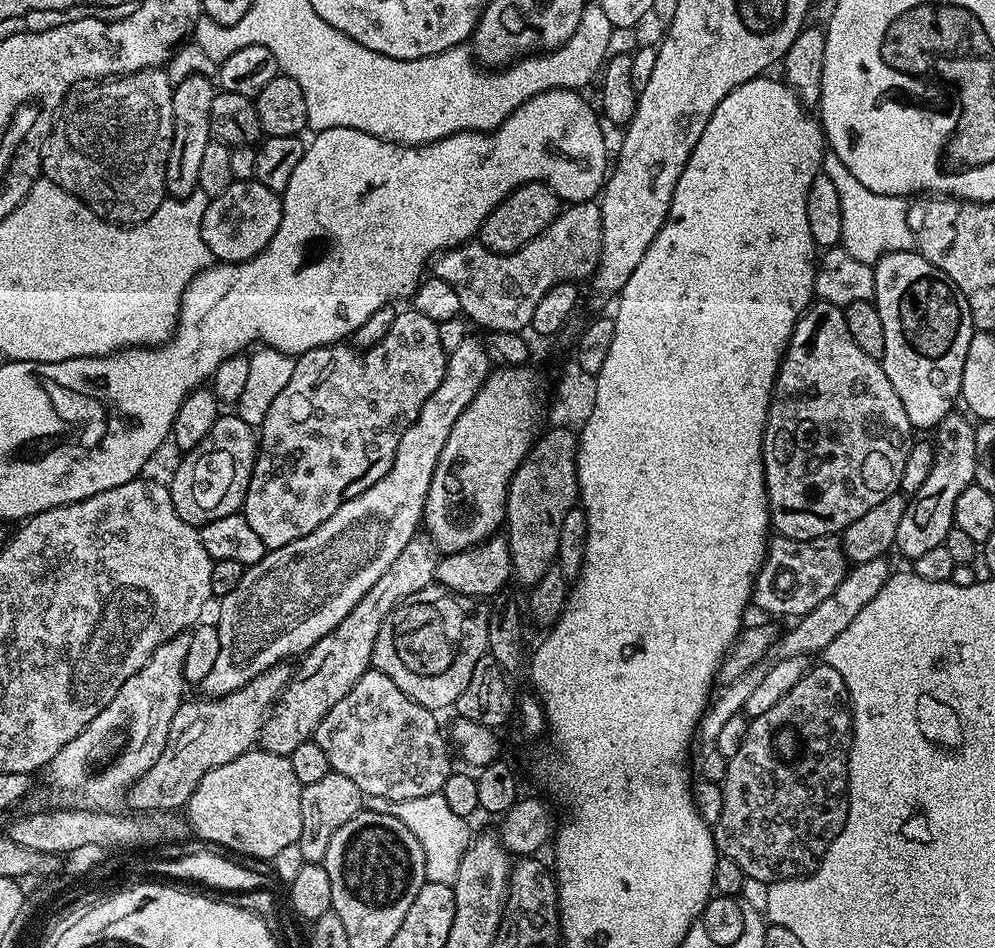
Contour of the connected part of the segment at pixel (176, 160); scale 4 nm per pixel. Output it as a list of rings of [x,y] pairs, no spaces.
[[[194,75],[183,78],[174,85],[174,134],[170,154],[166,162],[165,193],[169,197],[189,196],[199,189],[198,170],[202,162],[202,153],[206,151],[209,140],[213,139],[210,130],[210,102],[216,97],[217,89],[212,88],[213,81],[209,77]]]

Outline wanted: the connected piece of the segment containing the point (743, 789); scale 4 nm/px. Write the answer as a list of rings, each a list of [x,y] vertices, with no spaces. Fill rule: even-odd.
[[[817,664],[817,668],[816,665],[809,667],[804,677],[794,686],[794,690],[790,690],[790,694],[785,694],[777,704],[770,706],[770,710],[766,710],[766,714],[755,717],[749,723],[748,733],[738,754],[734,754],[727,761],[728,769],[724,772],[724,780],[722,779],[722,818],[718,818],[718,822],[712,828],[712,836],[716,840],[717,853],[741,868],[749,881],[769,884],[808,875],[820,865],[830,842],[834,842],[837,834],[844,829],[848,813],[848,752],[852,748],[852,705],[848,698],[846,682],[842,682],[842,674],[838,674],[838,670],[834,670],[829,664]]]

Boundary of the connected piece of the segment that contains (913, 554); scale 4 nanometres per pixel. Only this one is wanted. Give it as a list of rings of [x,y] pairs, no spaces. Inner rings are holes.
[[[953,414],[936,425],[934,464],[930,466],[926,482],[922,482],[922,490],[911,493],[906,514],[902,514],[902,522],[898,522],[894,548],[897,553],[900,551],[908,556],[909,561],[913,562],[922,554],[943,545],[946,534],[954,527],[954,502],[958,502],[958,494],[962,494],[962,490],[976,479],[976,430],[973,421],[964,416]]]

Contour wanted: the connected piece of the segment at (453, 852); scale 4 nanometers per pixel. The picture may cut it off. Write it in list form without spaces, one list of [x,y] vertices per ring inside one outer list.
[[[438,792],[426,794],[422,798],[406,798],[405,800],[391,800],[390,798],[378,798],[377,796],[365,796],[364,808],[378,814],[390,814],[418,838],[418,846],[422,846],[422,854],[426,858],[426,874],[424,879],[427,882],[442,882],[453,885],[458,878],[458,866],[462,866],[462,854],[474,832],[468,829],[469,821],[463,816],[454,814],[446,798]]]

